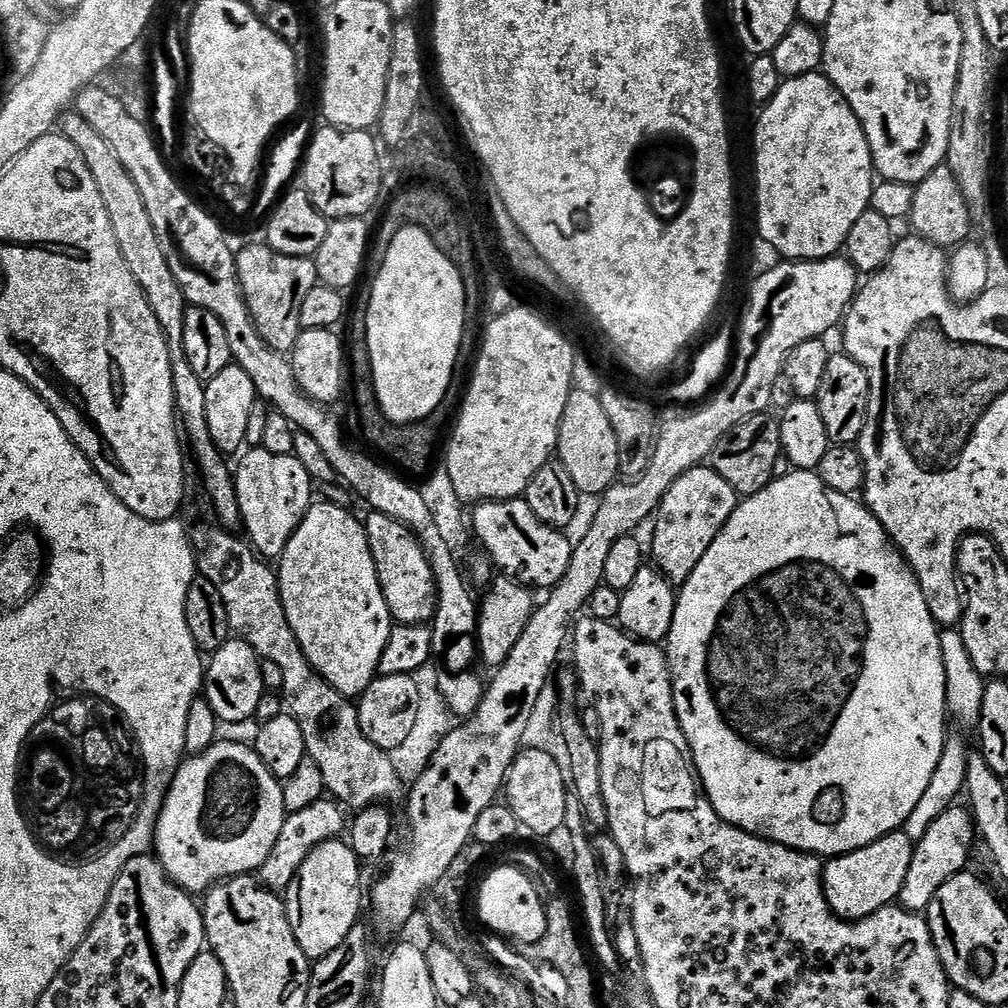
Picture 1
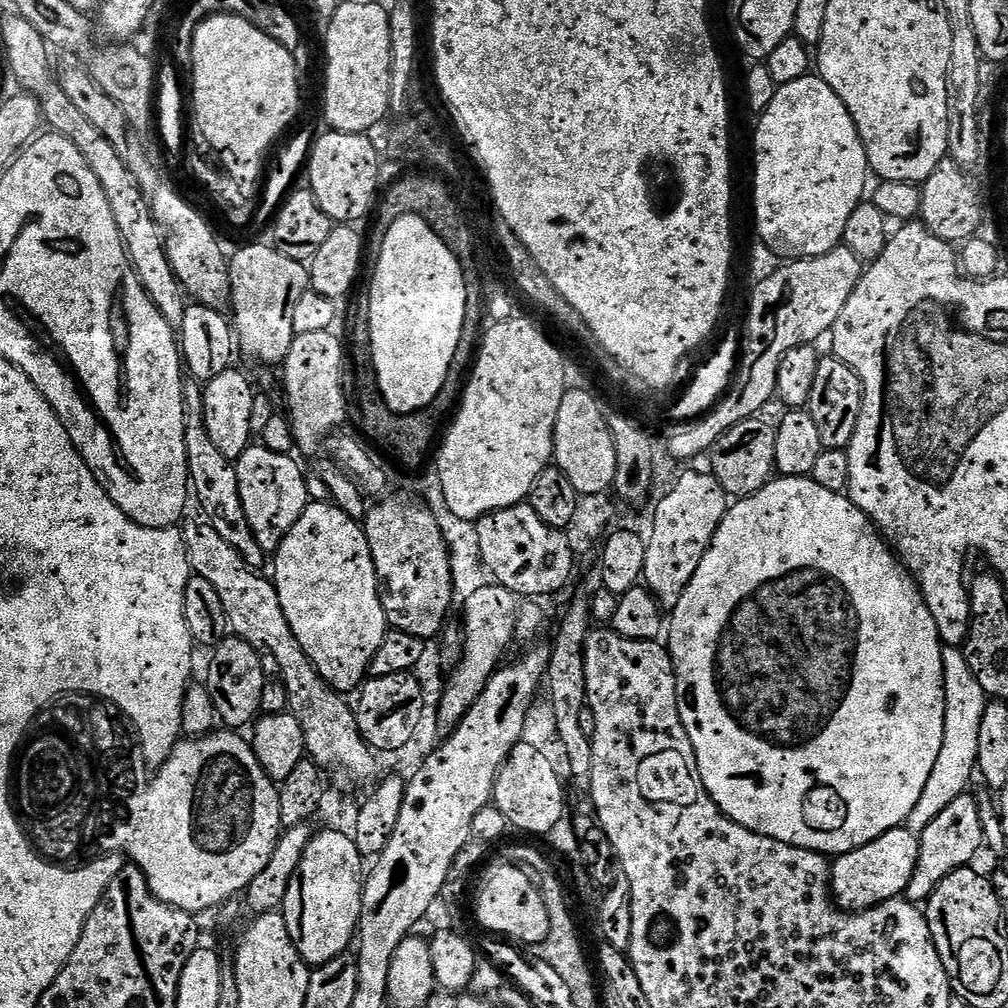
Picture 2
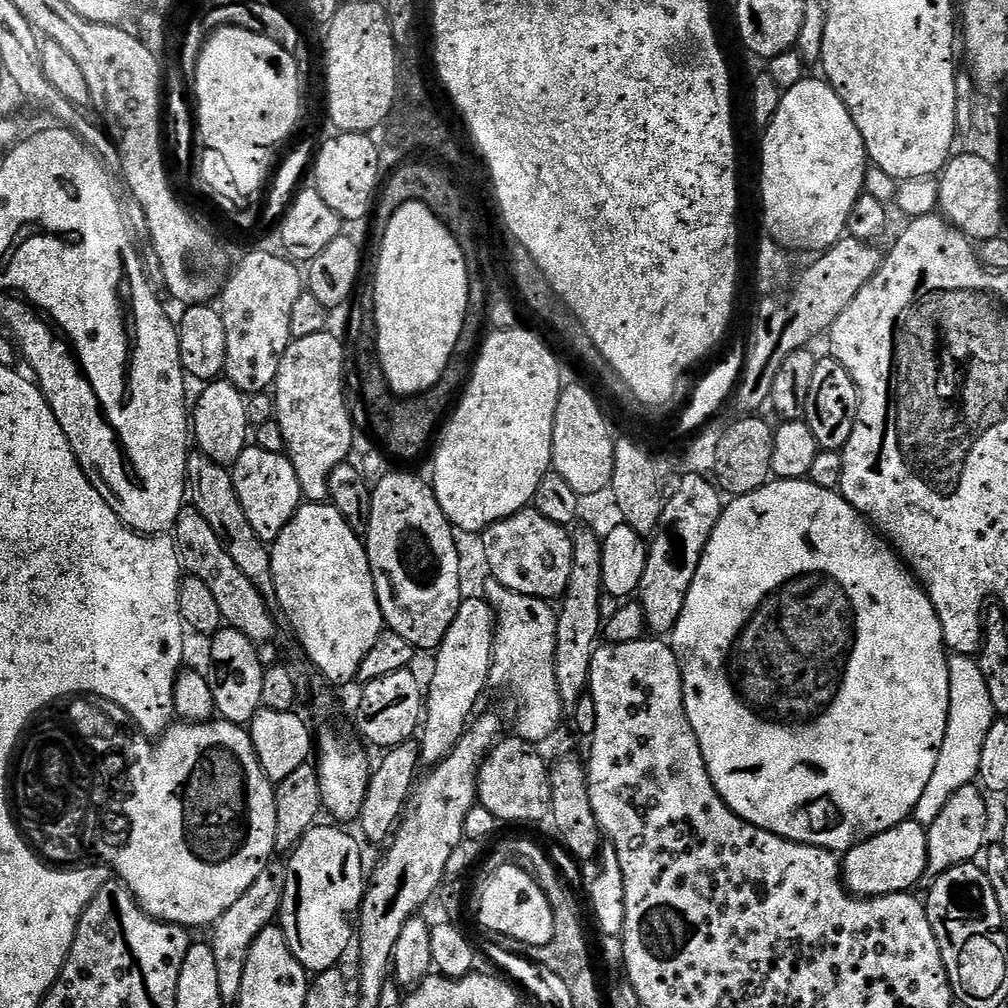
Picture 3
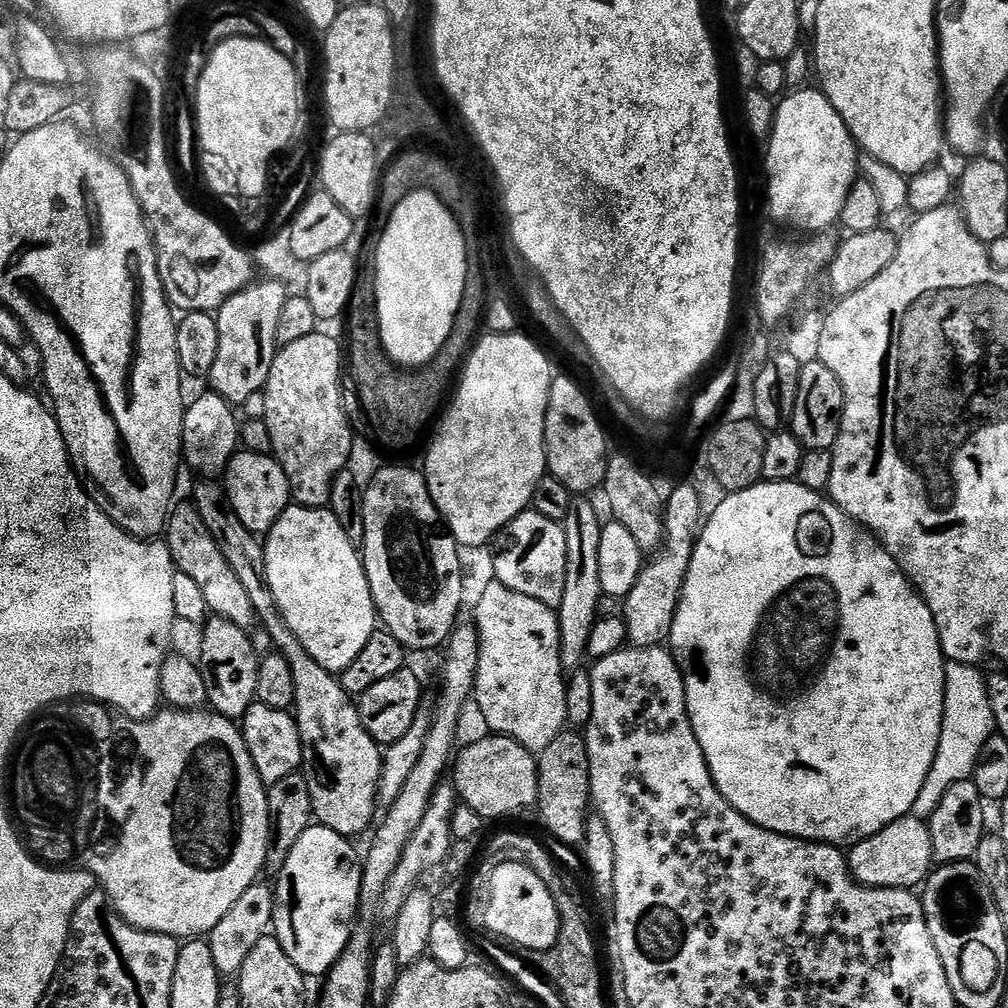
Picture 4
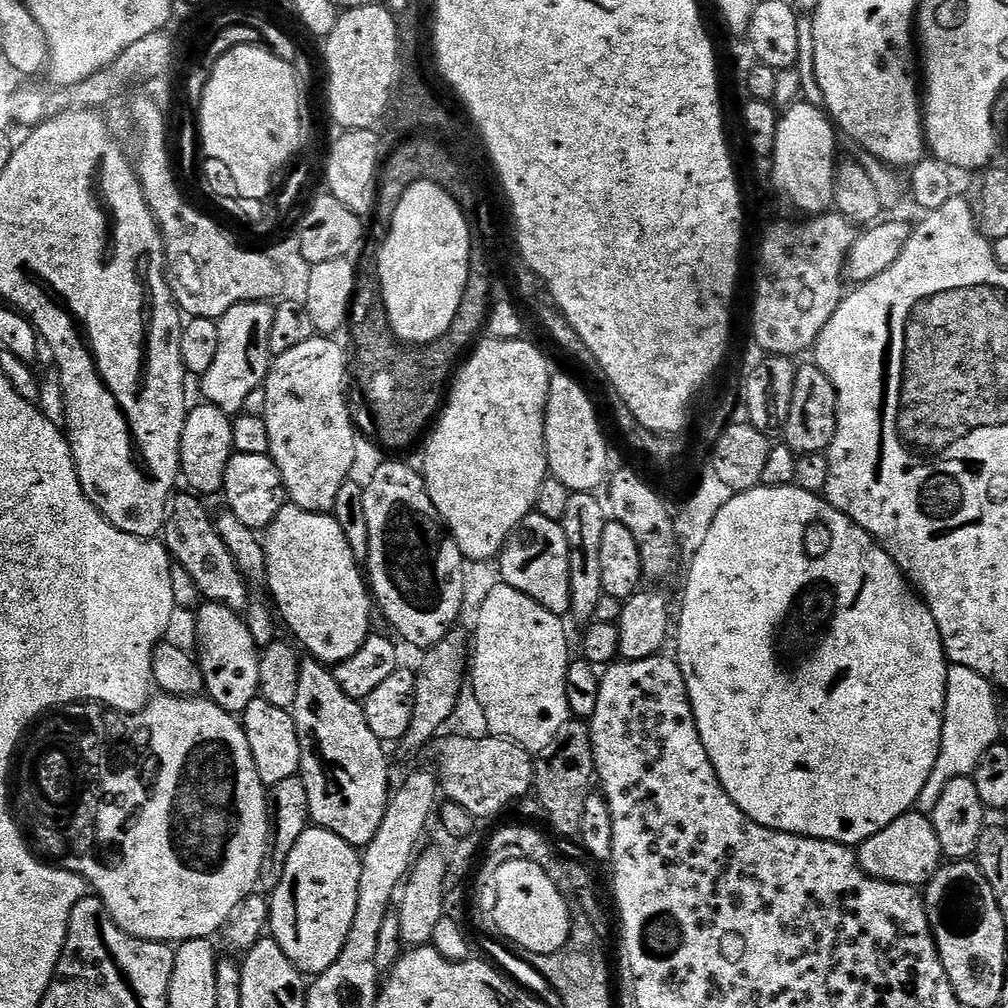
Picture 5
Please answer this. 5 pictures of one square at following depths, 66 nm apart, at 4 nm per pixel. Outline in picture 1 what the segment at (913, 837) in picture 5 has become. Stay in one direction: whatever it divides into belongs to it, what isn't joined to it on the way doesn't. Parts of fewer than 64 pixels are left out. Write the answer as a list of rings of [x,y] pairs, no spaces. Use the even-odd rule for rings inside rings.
[[[902,830],[878,838],[862,850],[854,850],[845,856],[831,857],[824,864],[824,893],[832,913],[844,920],[857,921],[878,910],[895,905],[900,899],[902,882],[910,870],[914,841]]]

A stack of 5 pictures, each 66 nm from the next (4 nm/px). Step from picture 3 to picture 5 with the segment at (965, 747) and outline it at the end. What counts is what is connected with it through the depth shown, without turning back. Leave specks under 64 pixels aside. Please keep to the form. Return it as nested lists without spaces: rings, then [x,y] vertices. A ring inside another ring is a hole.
[[[952,664],[949,667],[940,753],[930,778],[926,778],[926,786],[922,786],[922,794],[916,799],[915,807],[919,811],[931,814],[938,798],[942,798],[946,782],[956,776],[971,776],[982,754],[986,754],[986,750],[1000,740],[1000,710],[996,695],[998,692],[991,680],[966,666]]]

